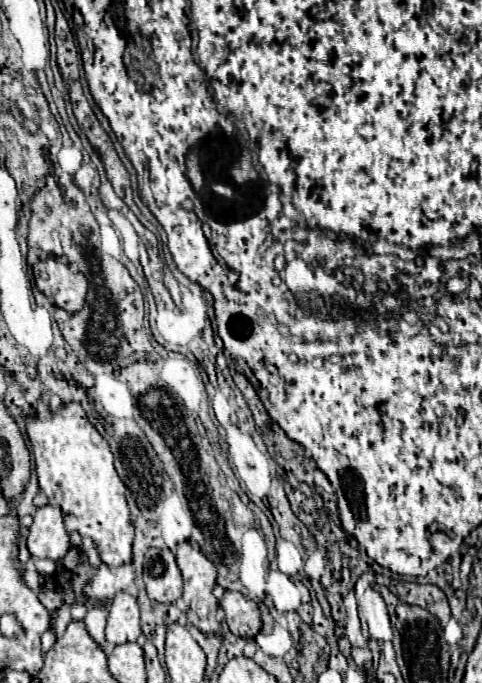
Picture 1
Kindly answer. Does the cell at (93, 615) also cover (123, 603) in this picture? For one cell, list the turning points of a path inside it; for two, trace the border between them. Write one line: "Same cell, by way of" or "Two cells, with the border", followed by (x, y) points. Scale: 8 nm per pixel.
Two cells, with the border (108, 607), (109, 615), (105, 626), (105, 636), (106, 641), (108, 641), (108, 643), (111, 643), (113, 646)

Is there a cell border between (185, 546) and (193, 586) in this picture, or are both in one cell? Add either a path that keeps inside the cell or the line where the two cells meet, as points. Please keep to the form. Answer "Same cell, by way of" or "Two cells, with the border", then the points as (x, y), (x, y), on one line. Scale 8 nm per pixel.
Same cell, by way of (196, 581)

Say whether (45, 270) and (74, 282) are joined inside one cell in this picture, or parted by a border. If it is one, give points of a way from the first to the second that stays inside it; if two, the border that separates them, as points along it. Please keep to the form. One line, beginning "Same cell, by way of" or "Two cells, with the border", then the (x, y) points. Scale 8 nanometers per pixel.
Same cell, by way of (60, 275)

